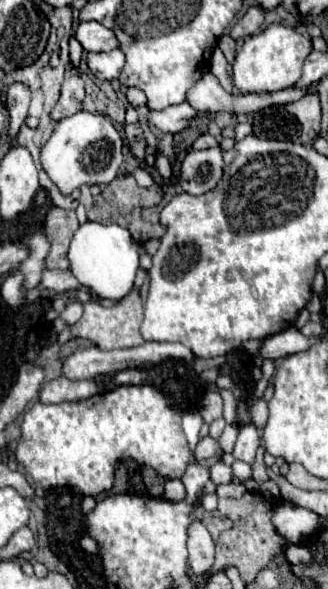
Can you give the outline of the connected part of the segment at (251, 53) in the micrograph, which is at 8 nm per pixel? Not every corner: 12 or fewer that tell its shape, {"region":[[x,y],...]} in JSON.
{"region":[[274,23],[244,41],[232,65],[242,93],[294,87],[308,37]]}

